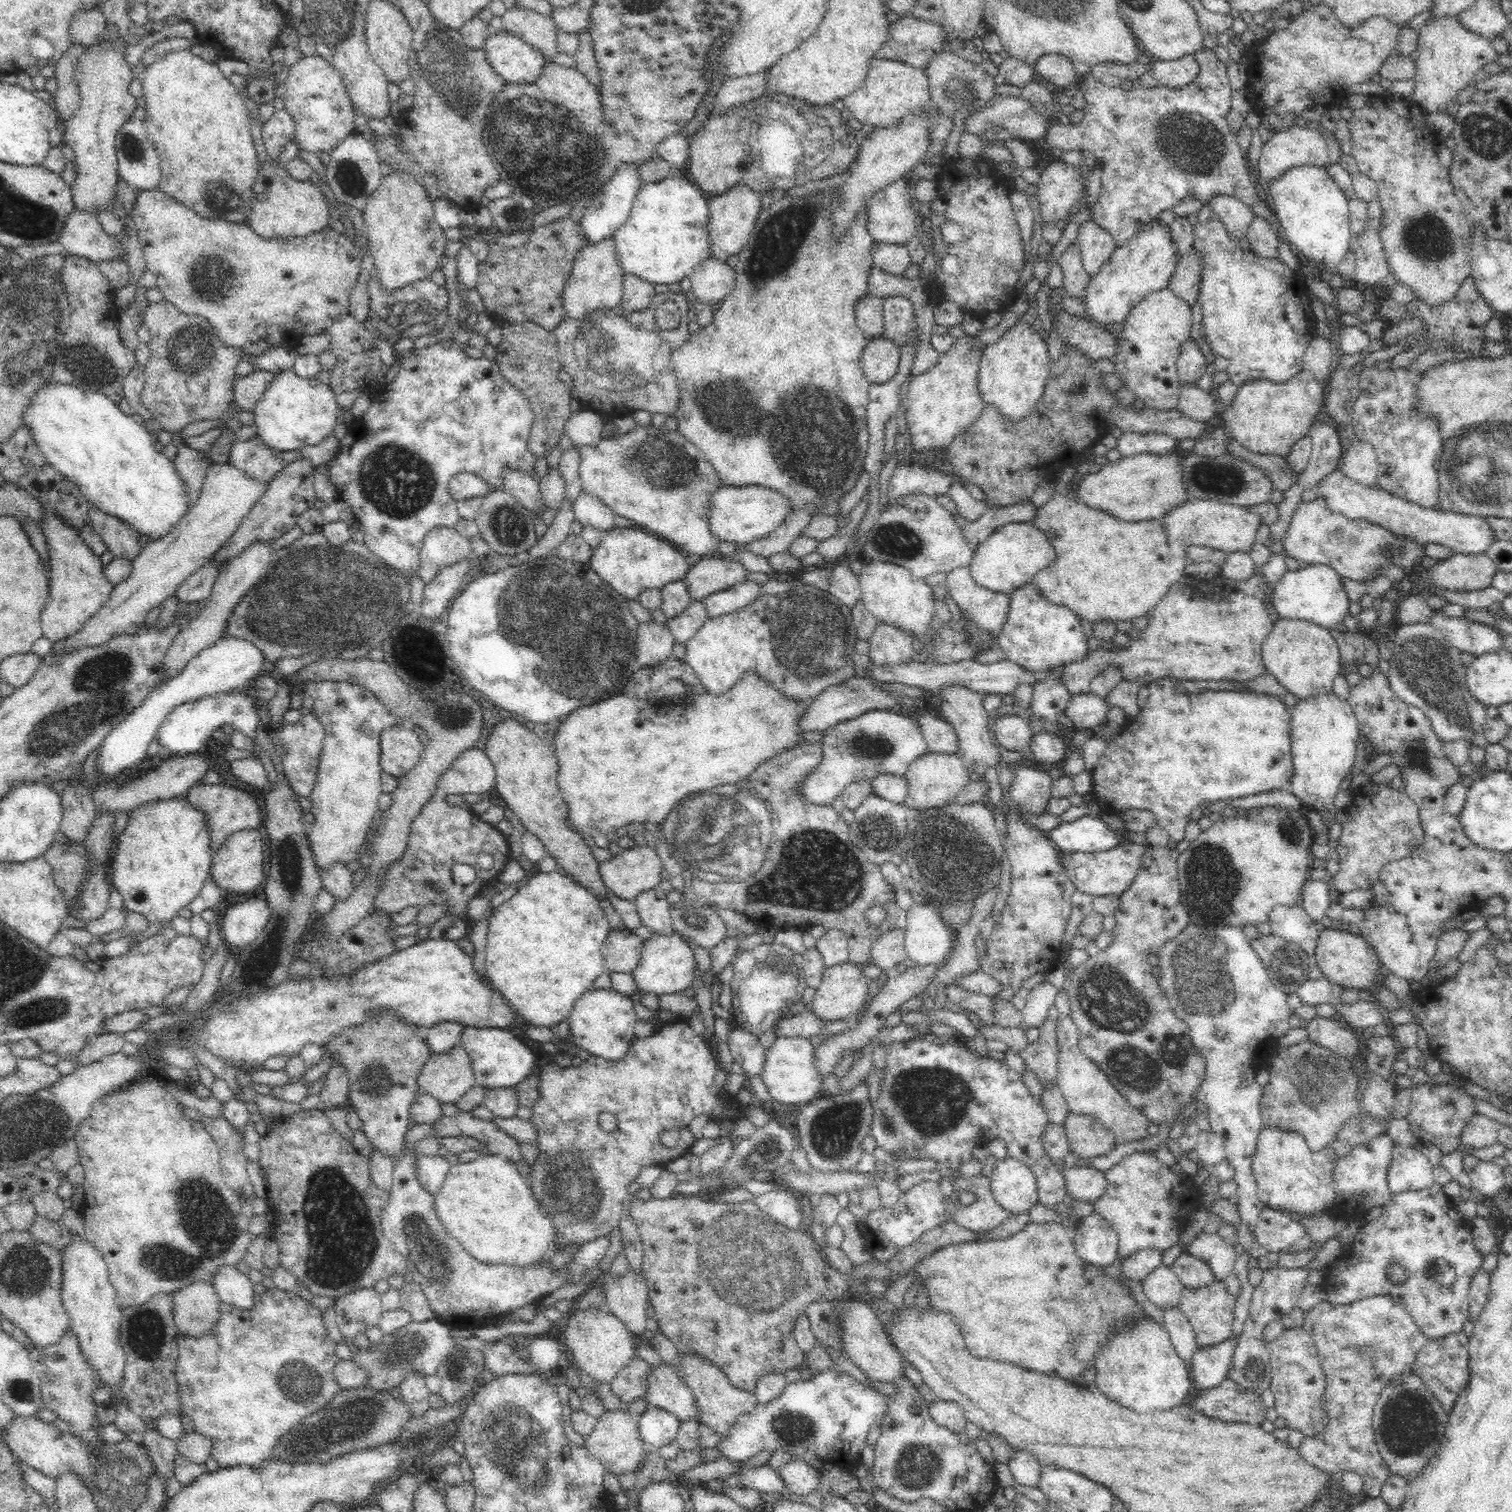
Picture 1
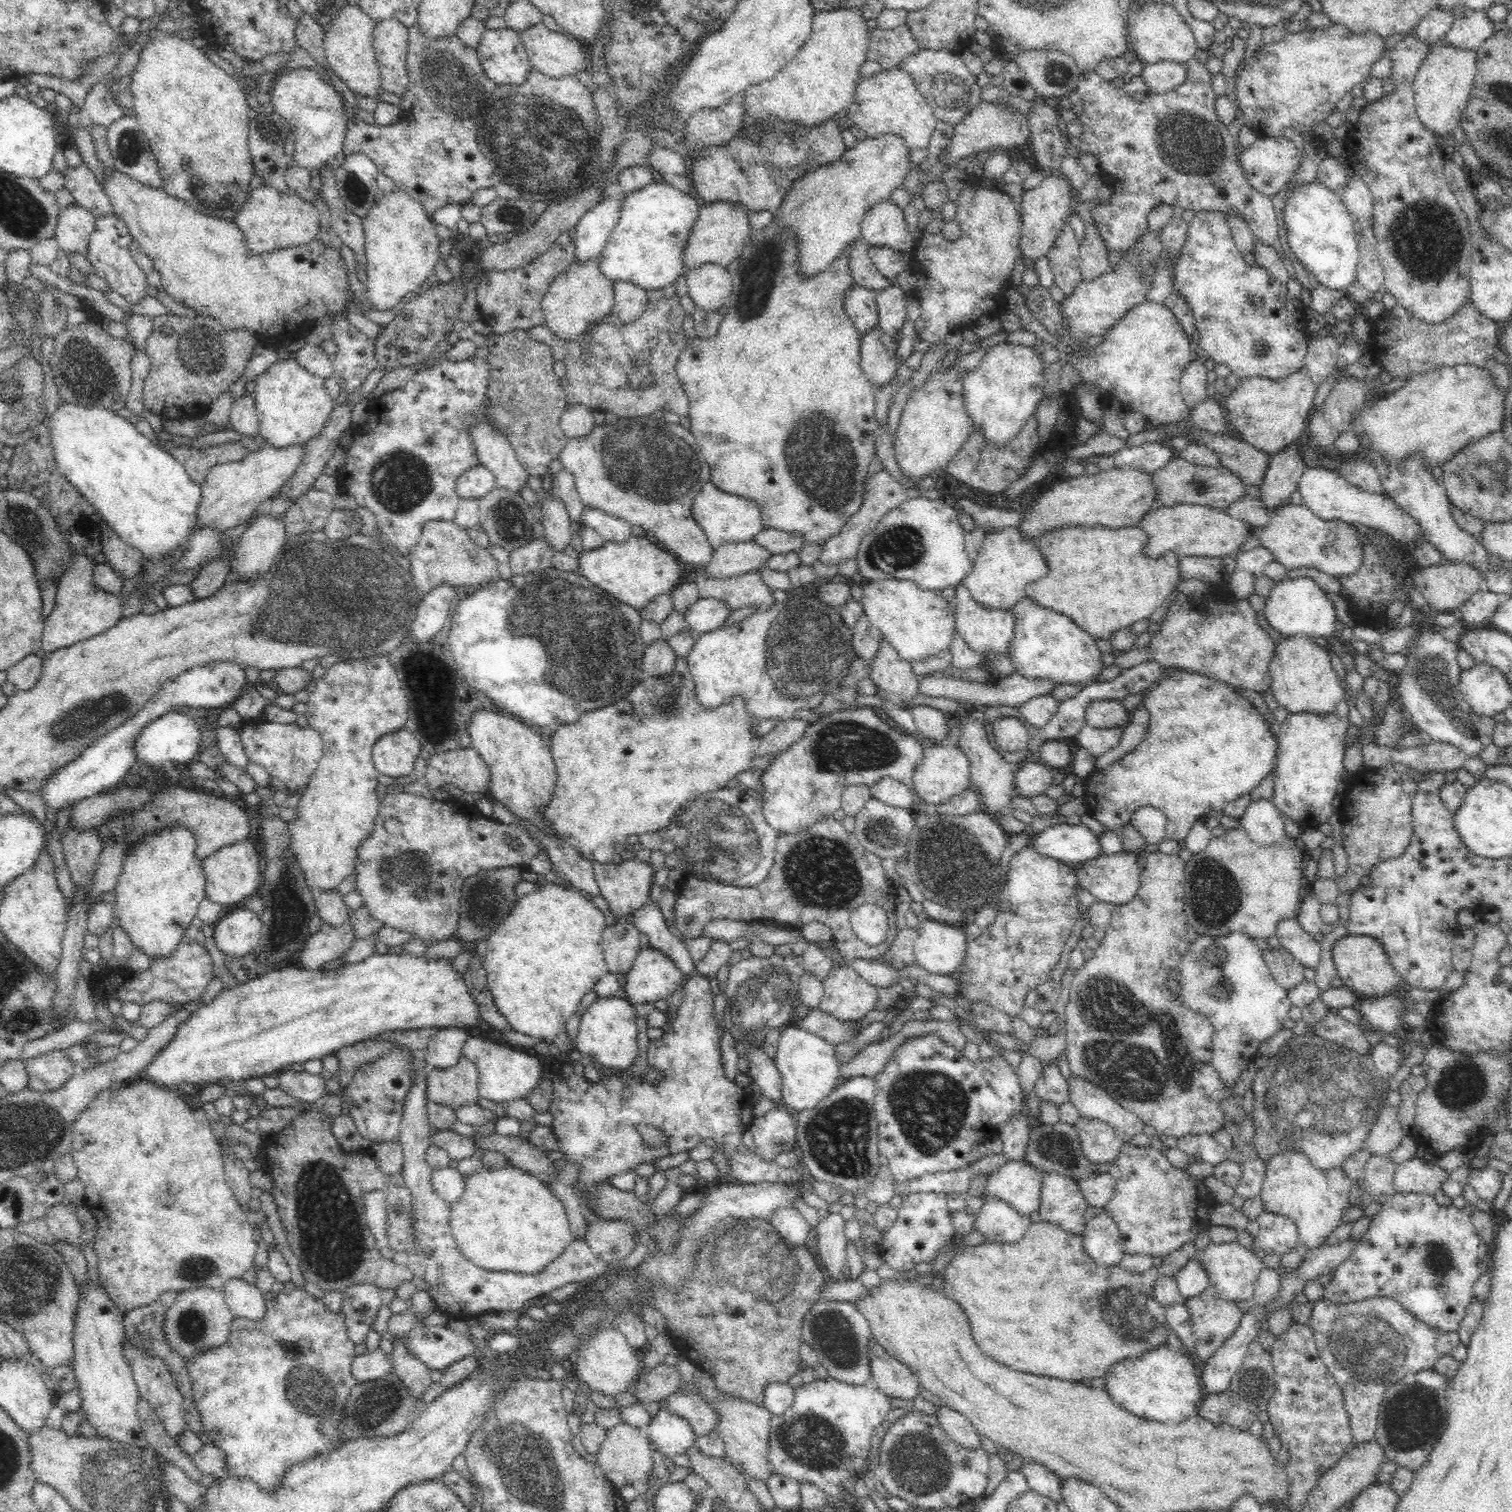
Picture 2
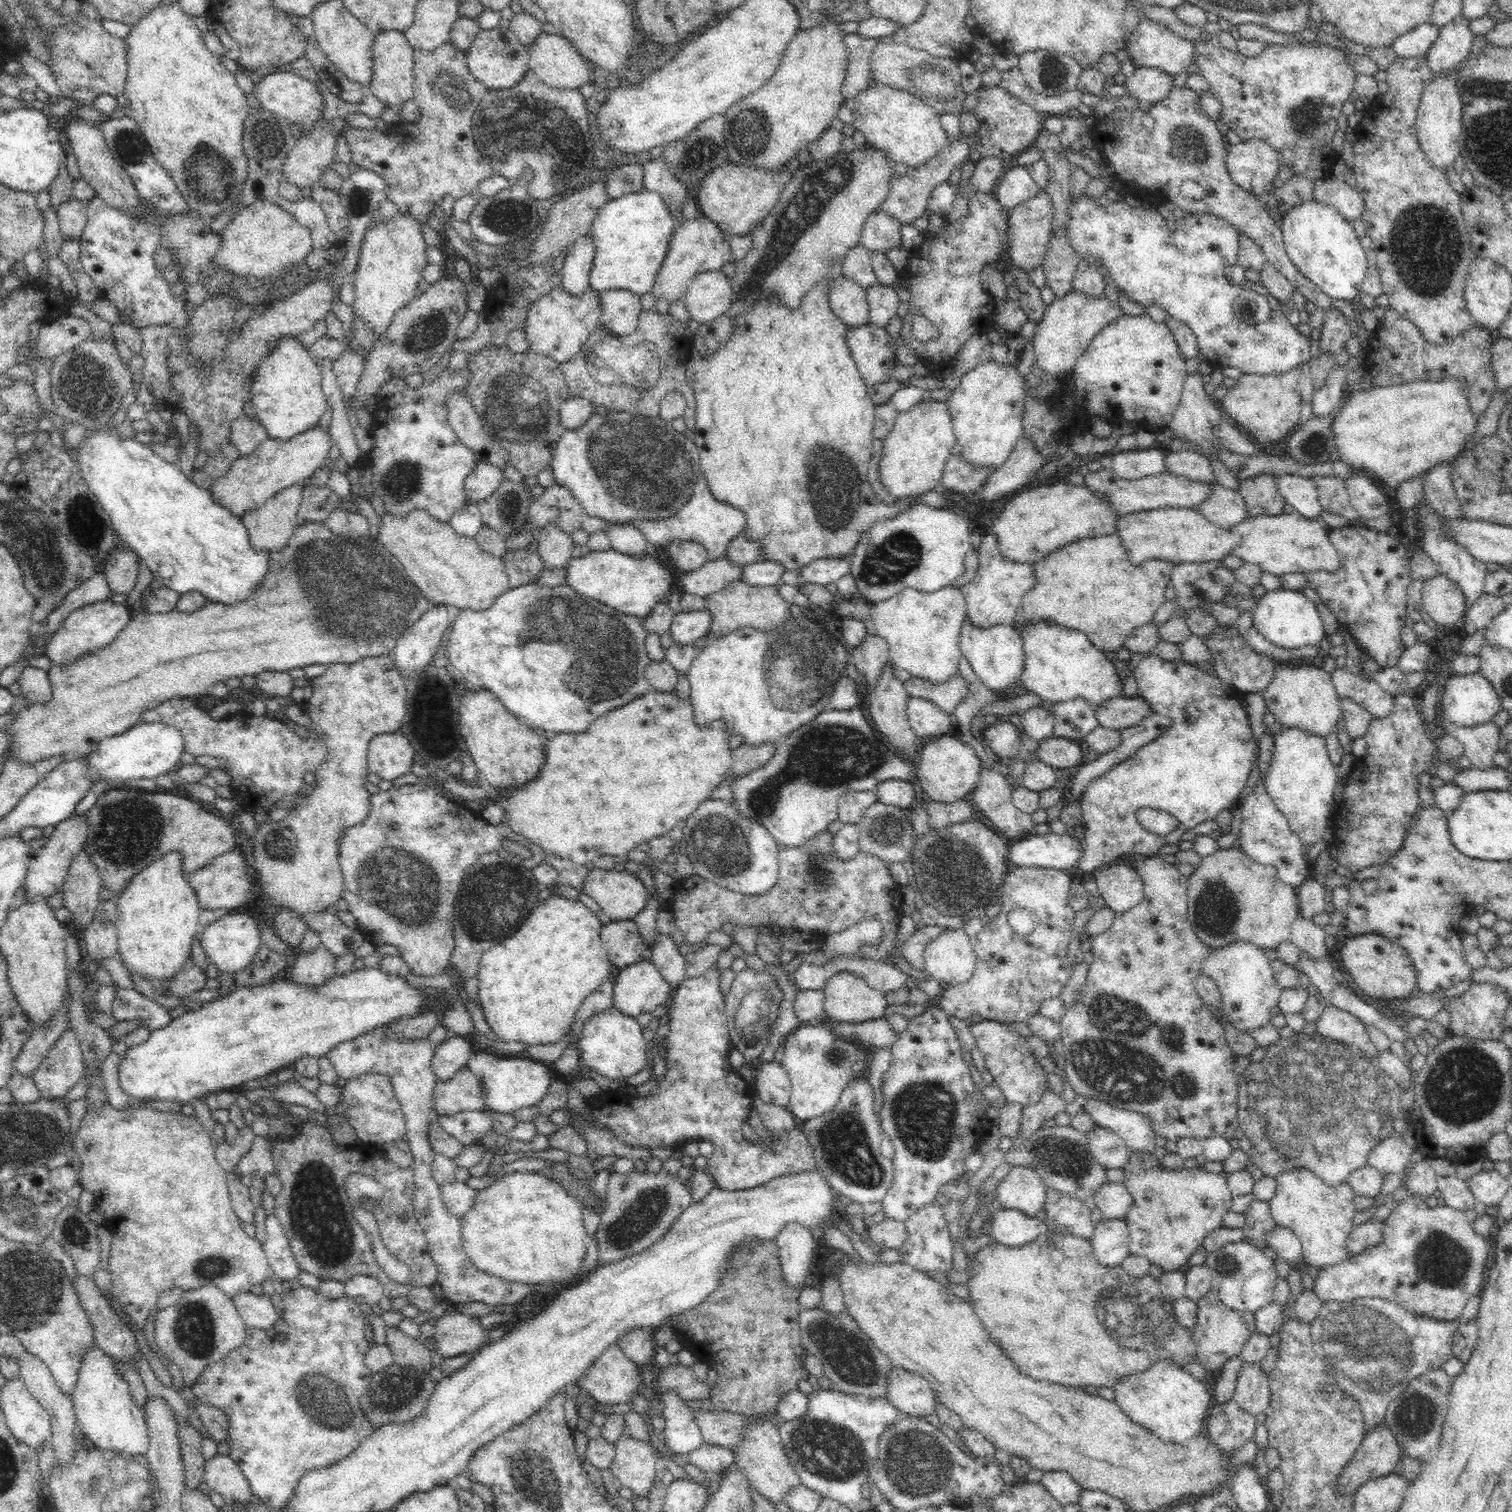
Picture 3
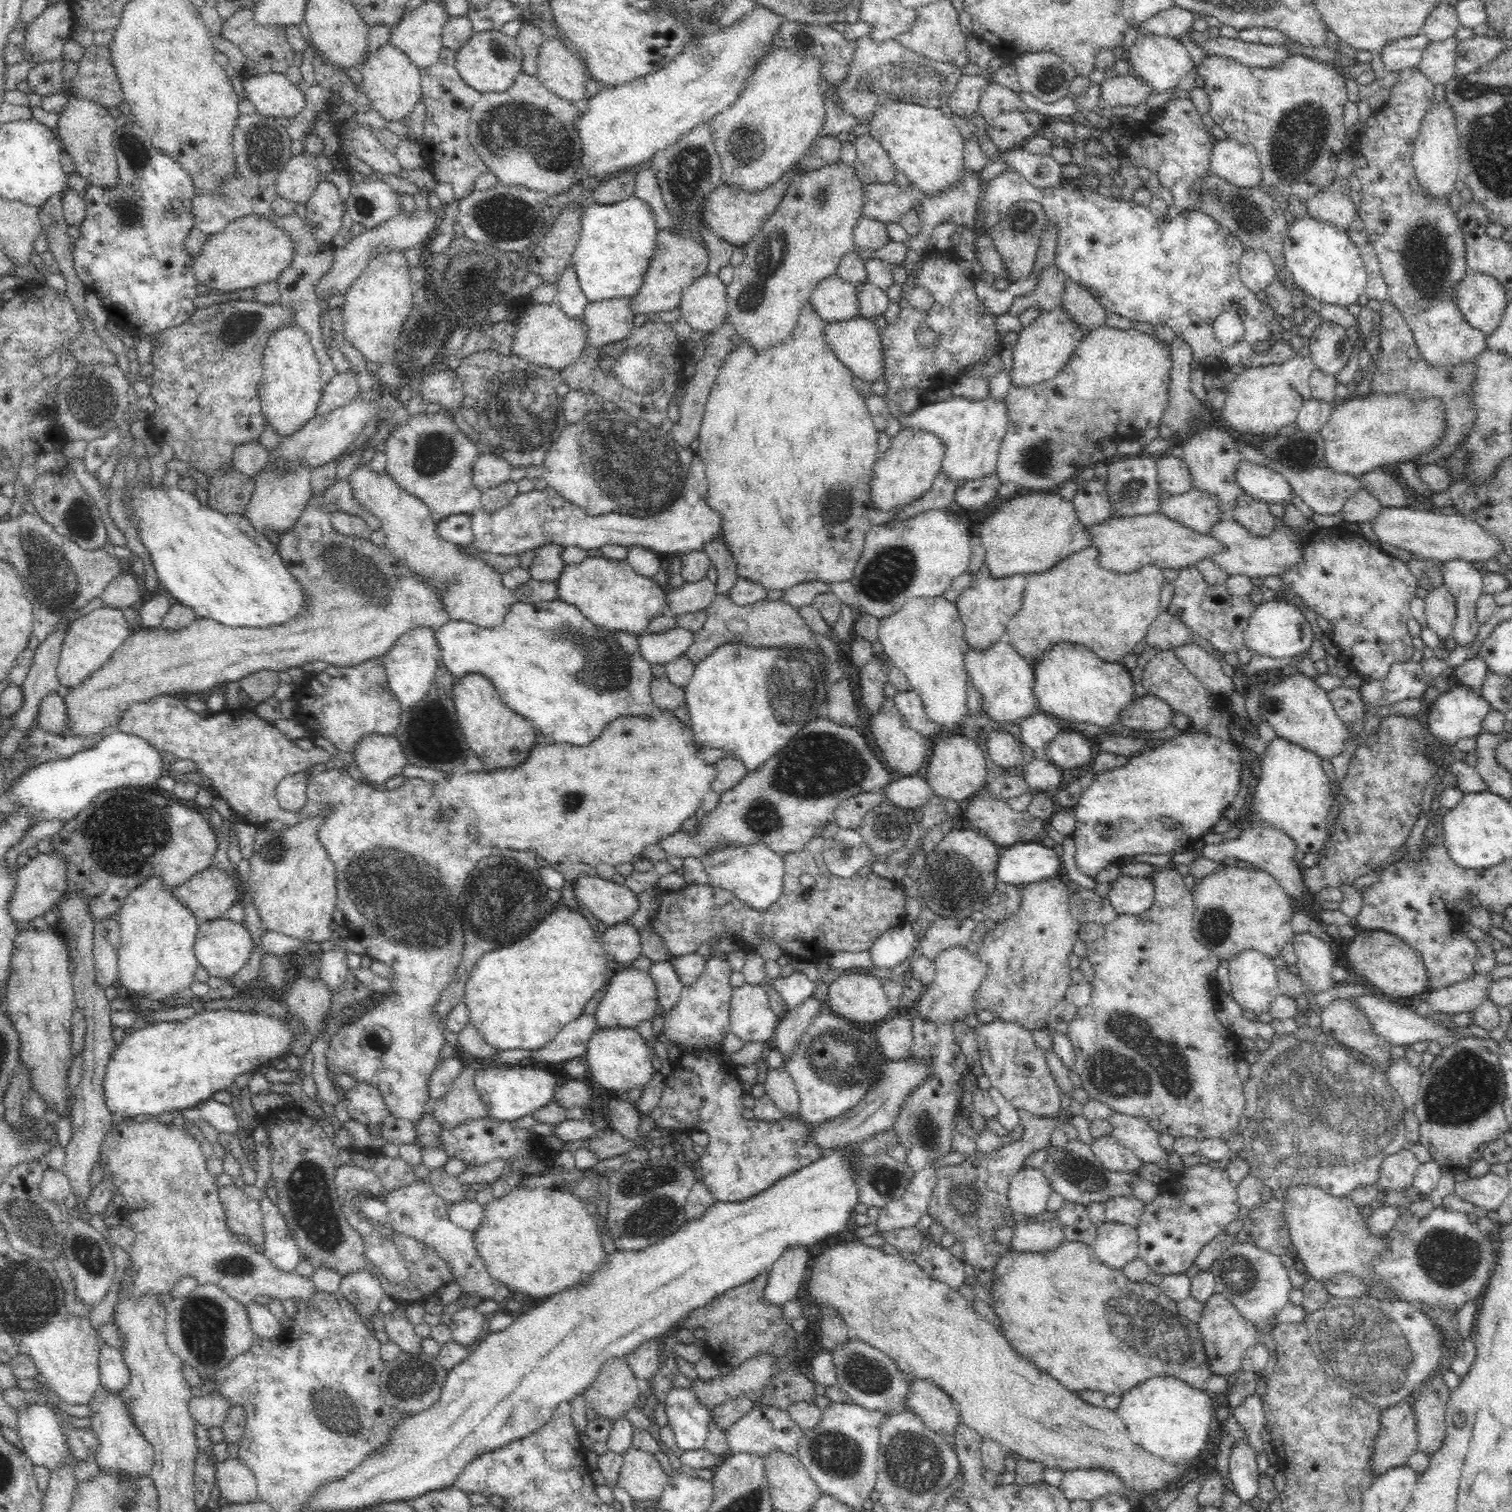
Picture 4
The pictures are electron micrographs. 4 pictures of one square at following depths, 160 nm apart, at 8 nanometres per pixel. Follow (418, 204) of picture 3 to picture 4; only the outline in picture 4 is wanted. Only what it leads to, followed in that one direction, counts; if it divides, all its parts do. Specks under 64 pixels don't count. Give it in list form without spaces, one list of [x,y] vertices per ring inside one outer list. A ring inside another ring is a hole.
[[[442,47],[439,59],[431,68],[420,69],[422,101],[426,105],[423,138],[418,142],[425,154],[426,166],[433,174],[435,182],[450,183],[454,196],[460,200],[474,190],[474,181],[488,171],[484,161],[478,156],[469,141],[469,120],[471,108],[480,100],[481,93],[474,91],[462,81],[455,65],[456,52]]]

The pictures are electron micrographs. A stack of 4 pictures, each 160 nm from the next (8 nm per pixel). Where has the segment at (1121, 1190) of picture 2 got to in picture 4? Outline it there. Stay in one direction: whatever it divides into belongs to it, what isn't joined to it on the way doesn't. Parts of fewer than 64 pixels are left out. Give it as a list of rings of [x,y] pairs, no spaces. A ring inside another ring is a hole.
[[[1236,1157],[1223,1170],[1215,1169],[1201,1162],[1199,1165],[1185,1167],[1185,1171],[1173,1175],[1170,1180],[1158,1185],[1159,1193],[1152,1201],[1144,1204],[1144,1214],[1136,1226],[1138,1233],[1138,1259],[1142,1259],[1152,1272],[1156,1274],[1185,1273],[1194,1264],[1202,1246],[1218,1234],[1225,1232],[1226,1227],[1238,1218],[1241,1204],[1237,1189],[1244,1176],[1249,1174],[1247,1159]]]

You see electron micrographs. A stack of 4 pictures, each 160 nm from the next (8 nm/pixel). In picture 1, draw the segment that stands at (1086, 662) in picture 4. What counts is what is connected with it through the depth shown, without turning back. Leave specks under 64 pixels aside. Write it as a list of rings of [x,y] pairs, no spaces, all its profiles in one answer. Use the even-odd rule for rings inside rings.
[[[1026,582],[1009,595],[1008,618],[996,636],[1006,659],[1019,664],[1024,670],[1043,674],[1062,664],[1080,662],[1088,656],[1087,637],[1074,611],[1052,604],[1033,582]]]

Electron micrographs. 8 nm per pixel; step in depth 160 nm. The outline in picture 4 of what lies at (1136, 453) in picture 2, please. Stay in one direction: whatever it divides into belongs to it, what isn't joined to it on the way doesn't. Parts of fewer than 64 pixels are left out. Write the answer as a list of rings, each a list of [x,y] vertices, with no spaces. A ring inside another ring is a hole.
[[[1148,454],[1138,456],[1117,457],[1106,462],[1108,476],[1106,479],[1106,495],[1110,499],[1111,514],[1118,516],[1136,516],[1154,514],[1161,507],[1159,485],[1157,480],[1156,460]]]

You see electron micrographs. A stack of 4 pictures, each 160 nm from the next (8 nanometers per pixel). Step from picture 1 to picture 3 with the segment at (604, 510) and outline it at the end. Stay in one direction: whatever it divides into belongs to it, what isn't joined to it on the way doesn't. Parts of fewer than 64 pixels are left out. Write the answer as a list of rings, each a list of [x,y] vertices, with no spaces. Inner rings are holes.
[[[613,523],[604,530],[613,550],[632,557],[642,557],[646,553],[646,542],[642,532],[624,523]]]

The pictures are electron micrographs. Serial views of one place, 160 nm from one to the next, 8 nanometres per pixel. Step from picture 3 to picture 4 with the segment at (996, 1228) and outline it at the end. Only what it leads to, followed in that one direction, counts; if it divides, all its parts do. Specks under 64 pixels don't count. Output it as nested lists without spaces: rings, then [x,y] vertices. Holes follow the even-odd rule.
[[[1017,1218],[1009,1244],[1011,1250],[1018,1252],[1050,1252],[1064,1240],[1067,1240],[1066,1235],[1056,1218],[1043,1222]]]

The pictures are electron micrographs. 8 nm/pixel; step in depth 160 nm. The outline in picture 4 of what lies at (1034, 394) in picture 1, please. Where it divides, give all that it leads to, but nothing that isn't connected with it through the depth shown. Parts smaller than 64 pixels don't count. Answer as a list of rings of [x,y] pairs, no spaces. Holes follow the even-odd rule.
[[[989,393],[980,400],[952,396],[941,402],[925,402],[916,412],[901,417],[901,427],[928,431],[942,439],[944,460],[941,472],[952,481],[963,483],[995,473],[998,450],[1008,428],[1005,400],[994,401]]]

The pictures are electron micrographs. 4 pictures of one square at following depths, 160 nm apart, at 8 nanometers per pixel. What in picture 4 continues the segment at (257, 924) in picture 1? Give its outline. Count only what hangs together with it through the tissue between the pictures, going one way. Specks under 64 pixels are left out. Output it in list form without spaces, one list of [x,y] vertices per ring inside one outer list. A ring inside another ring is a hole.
[[[217,919],[199,926],[194,952],[197,963],[208,971],[210,977],[230,980],[238,970],[246,966],[252,956],[252,937],[244,927],[244,922],[236,923],[227,919]]]

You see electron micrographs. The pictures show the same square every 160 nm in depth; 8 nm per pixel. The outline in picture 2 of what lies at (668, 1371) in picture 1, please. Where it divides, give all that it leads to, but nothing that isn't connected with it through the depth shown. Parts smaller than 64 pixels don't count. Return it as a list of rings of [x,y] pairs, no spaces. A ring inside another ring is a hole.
[[[692,1391],[670,1394],[659,1401],[659,1406],[686,1420],[696,1438],[714,1433],[719,1422],[715,1409],[702,1396]]]

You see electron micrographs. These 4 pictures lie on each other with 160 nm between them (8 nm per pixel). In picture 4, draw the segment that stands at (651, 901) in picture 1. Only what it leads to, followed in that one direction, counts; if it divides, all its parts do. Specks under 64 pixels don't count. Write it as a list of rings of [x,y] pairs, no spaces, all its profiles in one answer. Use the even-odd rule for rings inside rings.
[[[670,959],[652,963],[649,969],[650,979],[656,983],[655,987],[658,993],[660,1013],[672,1010],[672,1007],[680,998],[683,988],[682,982],[678,979],[674,967],[670,964]]]

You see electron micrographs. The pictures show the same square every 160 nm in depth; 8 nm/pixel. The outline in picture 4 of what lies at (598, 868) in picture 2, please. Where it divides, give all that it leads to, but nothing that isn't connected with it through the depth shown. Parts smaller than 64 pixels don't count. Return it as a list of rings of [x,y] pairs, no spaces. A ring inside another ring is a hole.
[[[583,874],[575,877],[573,890],[578,902],[580,901],[580,903],[586,905],[586,908],[590,910],[594,917],[608,927],[628,922],[639,909],[638,897],[632,890],[624,884],[620,885],[610,881],[610,879],[602,879],[598,875]]]

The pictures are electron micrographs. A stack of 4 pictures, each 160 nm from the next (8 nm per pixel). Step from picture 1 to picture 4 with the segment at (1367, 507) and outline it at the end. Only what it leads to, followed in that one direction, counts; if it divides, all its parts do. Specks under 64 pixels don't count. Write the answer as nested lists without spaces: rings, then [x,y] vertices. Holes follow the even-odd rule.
[[[1242,460],[1234,479],[1247,496],[1268,504],[1292,503],[1292,488],[1279,472]]]

